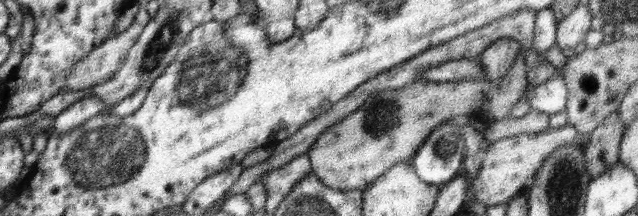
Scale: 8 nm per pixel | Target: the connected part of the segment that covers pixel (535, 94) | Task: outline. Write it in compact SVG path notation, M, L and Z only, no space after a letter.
M555 74L538 88L527 87L523 97L530 102L530 111L552 115L565 111L568 89L566 82Z

